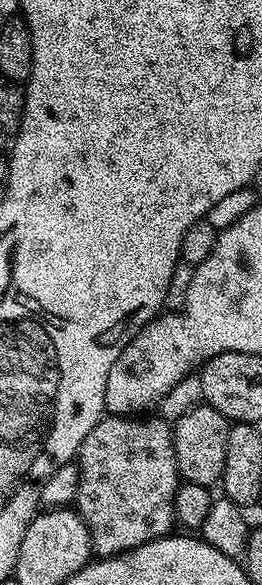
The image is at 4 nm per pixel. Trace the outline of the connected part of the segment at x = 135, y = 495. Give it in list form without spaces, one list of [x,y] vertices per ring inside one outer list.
[[[106,414],[87,433],[75,456],[79,469],[75,510],[87,525],[94,556],[121,555],[174,530],[179,476],[173,428],[168,419],[149,418],[153,417]]]

